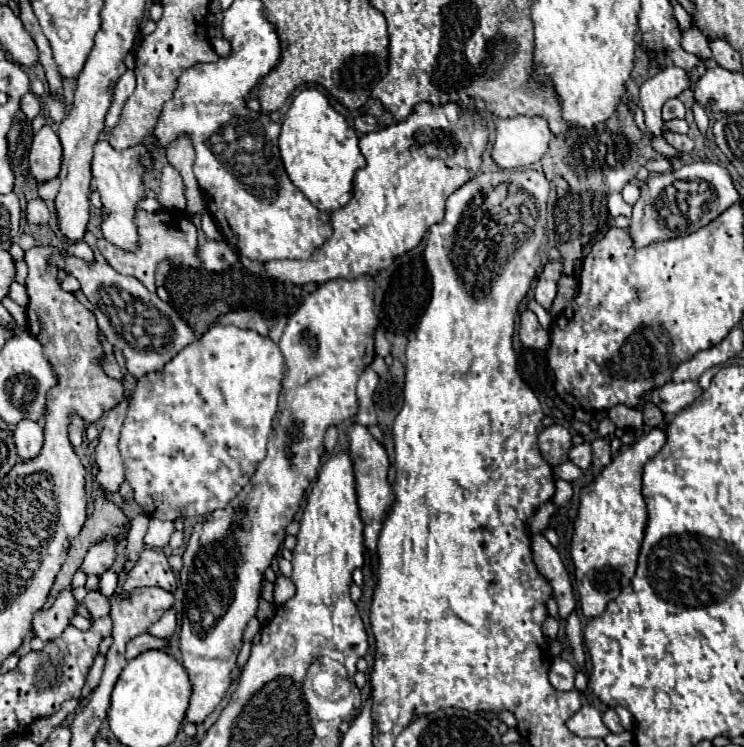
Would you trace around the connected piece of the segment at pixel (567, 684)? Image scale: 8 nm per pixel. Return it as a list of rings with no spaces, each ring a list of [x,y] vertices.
[[[556,656],[552,660],[552,666],[550,666],[550,684],[556,688],[556,690],[574,690],[574,666],[566,660],[562,660],[560,656]]]

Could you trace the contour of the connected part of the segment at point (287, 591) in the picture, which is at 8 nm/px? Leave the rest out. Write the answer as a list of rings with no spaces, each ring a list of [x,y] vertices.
[[[277,556],[274,557],[274,561],[271,563],[271,568],[276,574],[276,582],[274,582],[274,604],[280,606],[284,602],[288,602],[292,596],[294,596],[294,584],[290,578],[286,578],[280,568],[278,568]]]

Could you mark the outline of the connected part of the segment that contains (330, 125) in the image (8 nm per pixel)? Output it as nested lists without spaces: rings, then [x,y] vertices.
[[[314,88],[298,92],[282,118],[278,142],[288,178],[320,212],[338,210],[350,200],[354,174],[364,168],[366,160],[358,148],[354,128],[328,104],[324,94]]]

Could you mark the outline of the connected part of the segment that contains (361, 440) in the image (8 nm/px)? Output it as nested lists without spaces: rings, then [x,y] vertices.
[[[356,422],[350,424],[348,430],[346,430],[346,438],[348,438],[348,454],[350,454],[352,464],[354,464],[360,516],[362,516],[362,522],[364,522],[364,544],[372,554],[376,554],[376,542],[378,542],[378,534],[380,534],[380,528],[382,528],[382,518],[384,518],[390,502],[394,500],[392,488],[386,480],[386,472],[388,472],[388,466],[390,466],[388,454],[384,450],[384,446],[362,424],[356,424]]]

